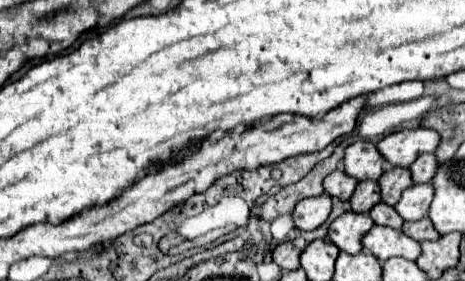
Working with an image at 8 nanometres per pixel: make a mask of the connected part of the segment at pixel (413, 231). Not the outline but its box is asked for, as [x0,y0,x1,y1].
[401,217,441,241]

